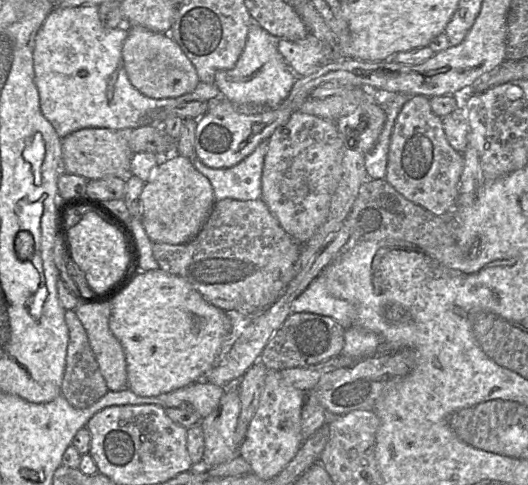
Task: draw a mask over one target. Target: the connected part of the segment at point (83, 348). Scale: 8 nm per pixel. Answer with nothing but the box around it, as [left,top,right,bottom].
[61,310,109,409]

